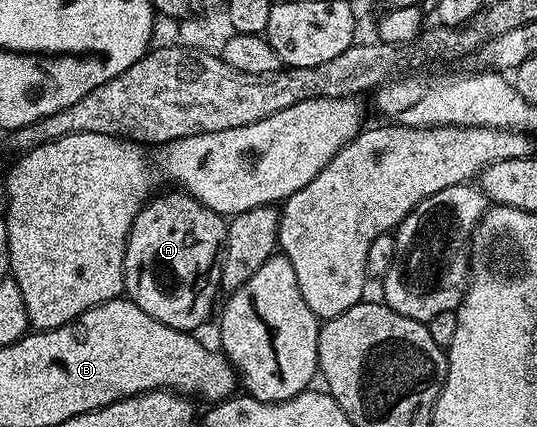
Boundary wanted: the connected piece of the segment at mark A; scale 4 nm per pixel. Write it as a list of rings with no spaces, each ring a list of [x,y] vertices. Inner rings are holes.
[[[166,189],[147,199],[134,219],[126,242],[122,270],[125,294],[140,309],[144,309],[148,317],[156,317],[156,321],[177,331],[197,332],[197,327],[213,313],[214,298],[220,295],[218,273],[220,252],[226,241],[226,225],[227,220],[223,216],[181,189]]]

